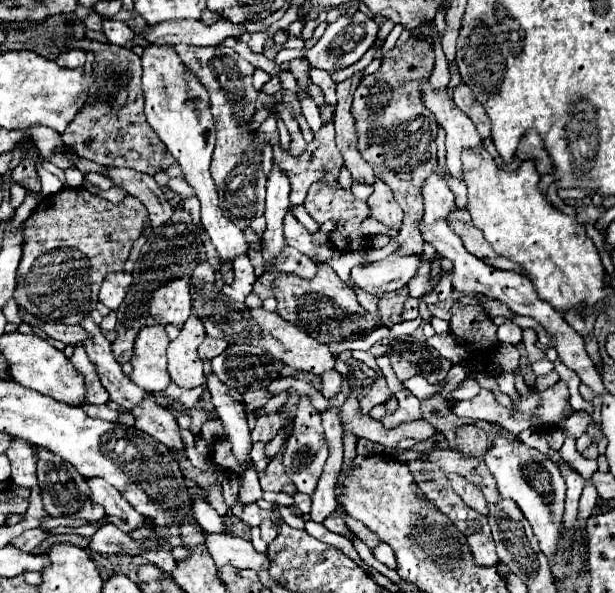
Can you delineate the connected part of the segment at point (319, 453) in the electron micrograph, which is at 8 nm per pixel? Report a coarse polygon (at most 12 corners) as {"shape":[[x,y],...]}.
{"shape":[[302,397],[284,467],[312,495],[328,447],[320,413]]}

